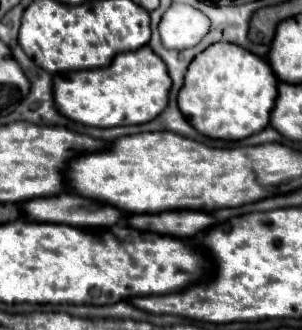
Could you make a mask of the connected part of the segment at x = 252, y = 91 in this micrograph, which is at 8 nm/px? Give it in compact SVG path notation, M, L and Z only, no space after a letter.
M218 42L190 62L184 86L178 92L178 108L200 134L212 140L242 140L268 126L276 86L278 80L274 80L274 72L266 68L264 58L236 44Z

